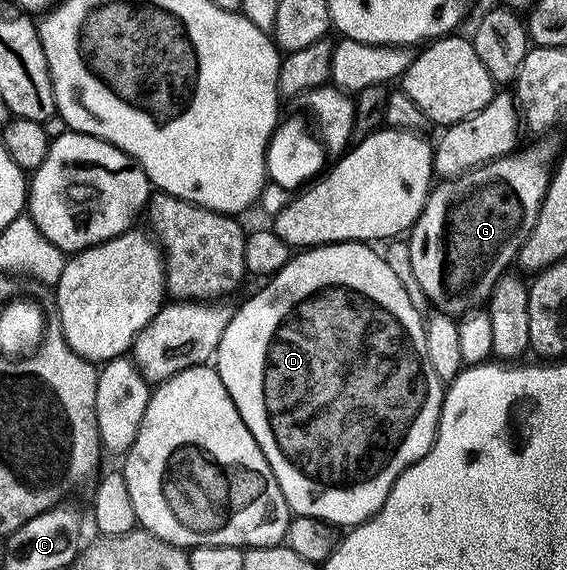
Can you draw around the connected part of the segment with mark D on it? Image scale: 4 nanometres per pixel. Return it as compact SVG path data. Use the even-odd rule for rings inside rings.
M330 242L301 249L278 273L265 281L268 283L253 298L248 298L235 307L235 314L214 357L214 369L226 392L230 392L246 428L250 428L254 440L258 440L258 448L262 448L262 456L266 456L278 480L278 488L282 488L282 496L288 502L289 511L293 515L314 516L337 528L359 526L361 522L375 516L394 488L398 476L402 476L406 468L413 466L432 449L446 389L438 372L430 368L430 360L426 357L425 319L422 314L420 318L403 280L396 275L395 268L382 255L375 254L372 250L375 249L363 242Z

